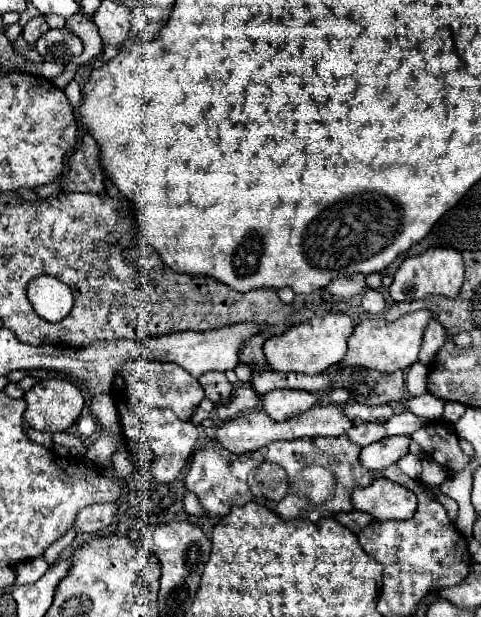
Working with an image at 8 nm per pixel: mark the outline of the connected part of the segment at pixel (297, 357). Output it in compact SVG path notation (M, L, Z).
M326 312L314 316L304 324L288 328L280 336L272 336L264 344L264 354L268 364L278 372L302 372L302 374L322 374L328 366L338 364L346 354L346 340L354 330L354 320L344 312Z

